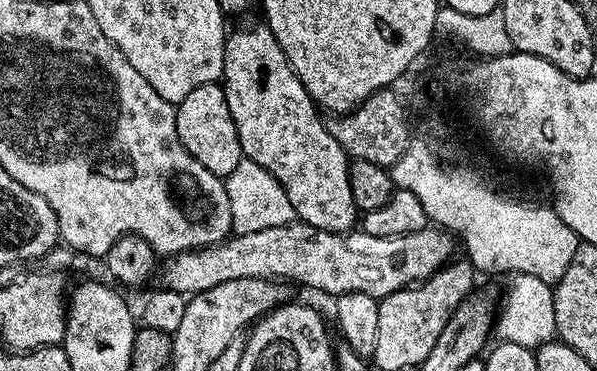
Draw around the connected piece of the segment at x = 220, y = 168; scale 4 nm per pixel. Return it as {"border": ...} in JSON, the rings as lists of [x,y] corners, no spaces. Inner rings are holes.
{"border":[[[219,83],[197,85],[197,89],[175,107],[175,120],[181,145],[185,145],[185,149],[189,149],[189,153],[209,169],[209,173],[226,177],[245,158],[233,113],[229,113],[229,101]]]}

